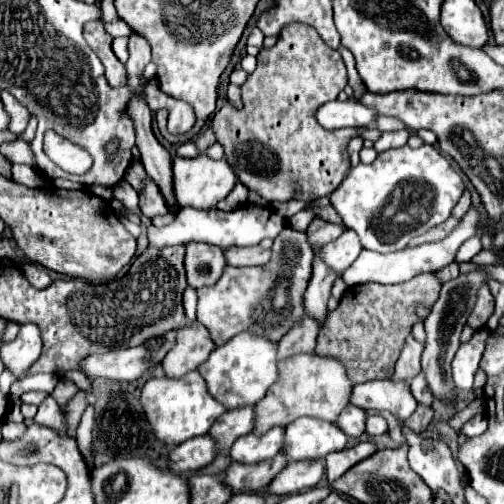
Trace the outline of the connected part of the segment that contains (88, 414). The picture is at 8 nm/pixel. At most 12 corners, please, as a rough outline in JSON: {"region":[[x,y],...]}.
{"region":[[88,405],[78,425],[78,447],[90,469],[88,447],[92,443],[94,407]]}

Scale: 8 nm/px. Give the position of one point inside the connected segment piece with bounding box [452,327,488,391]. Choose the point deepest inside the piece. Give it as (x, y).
(465, 363)

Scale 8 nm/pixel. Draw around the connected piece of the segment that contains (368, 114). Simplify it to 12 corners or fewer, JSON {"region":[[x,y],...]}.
{"region":[[356,99],[330,101],[316,113],[324,129],[372,127],[376,109]]}

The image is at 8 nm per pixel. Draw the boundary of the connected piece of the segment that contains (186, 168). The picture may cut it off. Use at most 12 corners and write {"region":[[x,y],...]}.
{"region":[[174,159],[180,207],[212,209],[236,185],[226,159]]}

